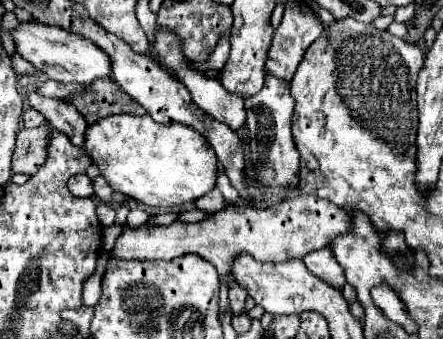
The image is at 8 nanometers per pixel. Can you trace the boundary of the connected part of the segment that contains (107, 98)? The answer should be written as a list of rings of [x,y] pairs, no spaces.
[[[111,78],[95,80],[95,84],[89,84],[85,90],[63,98],[63,102],[73,104],[83,114],[87,124],[95,124],[97,120],[111,114],[145,114],[145,110],[137,102],[127,98],[127,94],[121,88],[117,88],[117,84]]]

